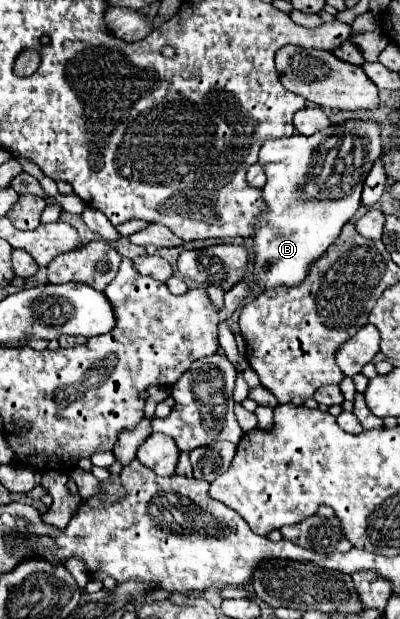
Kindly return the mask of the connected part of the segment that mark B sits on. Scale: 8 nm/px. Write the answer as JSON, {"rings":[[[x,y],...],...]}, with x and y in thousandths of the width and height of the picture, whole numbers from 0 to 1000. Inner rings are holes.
{"rings":[[[865,194],[845,204],[825,204],[780,220],[725,220],[705,226],[670,226],[645,262],[660,268],[670,284],[665,300],[655,304],[670,342],[645,352],[640,368],[640,417],[635,417],[635,462],[660,472],[690,462],[735,462],[765,449],[780,420],[805,414],[815,401],[845,384],[855,365],[875,359],[900,336],[905,297],[955,249],[955,216],[950,200],[935,194]]]}

